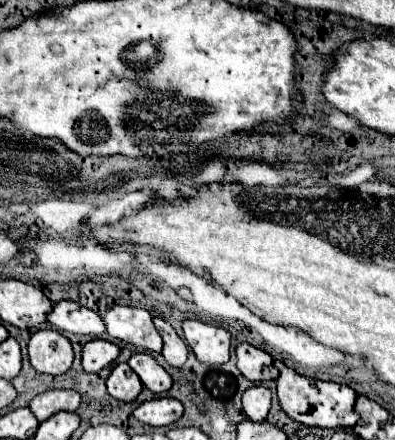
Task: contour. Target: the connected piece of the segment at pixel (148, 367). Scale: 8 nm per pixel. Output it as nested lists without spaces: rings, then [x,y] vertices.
[[[134,353],[128,365],[138,373],[142,385],[152,393],[164,393],[172,387],[172,377],[158,365],[158,361],[150,353]]]

